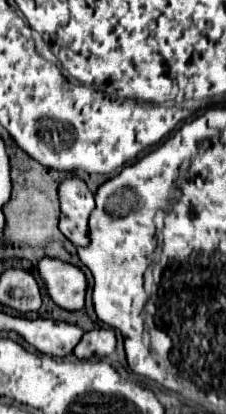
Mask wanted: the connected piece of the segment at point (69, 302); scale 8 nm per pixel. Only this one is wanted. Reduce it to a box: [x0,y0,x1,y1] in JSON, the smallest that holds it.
[37,257,87,311]

